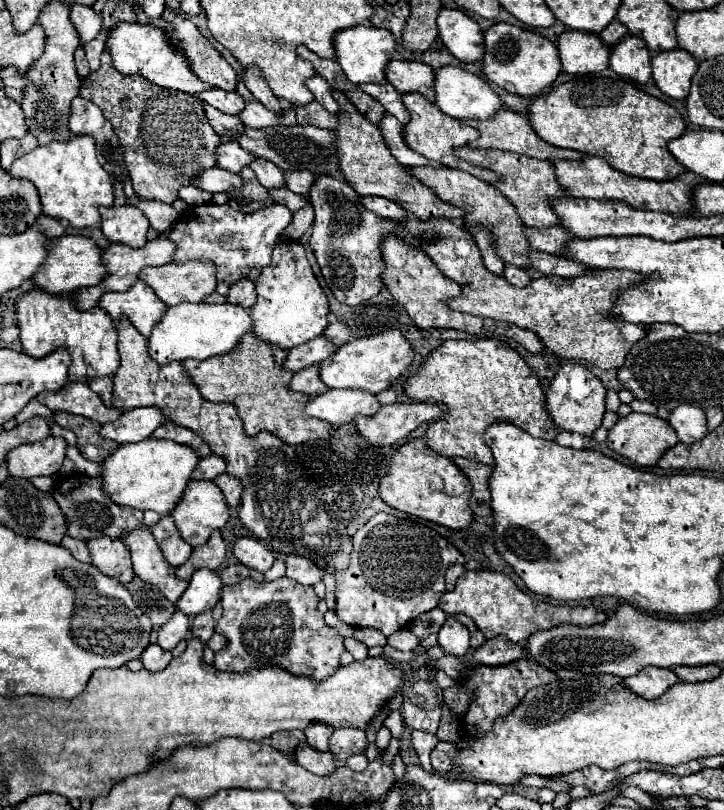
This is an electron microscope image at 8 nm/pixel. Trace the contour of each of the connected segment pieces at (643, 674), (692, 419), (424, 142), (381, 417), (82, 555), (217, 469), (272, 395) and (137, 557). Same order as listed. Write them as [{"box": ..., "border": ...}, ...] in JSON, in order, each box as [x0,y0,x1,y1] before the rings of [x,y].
[{"box":[624,668,678,698],"border":[[[644,668],[636,676],[630,676],[624,680],[630,690],[634,690],[638,696],[644,698],[658,698],[662,696],[670,686],[678,684],[678,676],[672,670],[666,668]]]},{"box":[668,404,708,444],"border":[[[682,404],[676,410],[672,410],[668,414],[668,424],[674,428],[680,442],[684,442],[684,444],[692,444],[692,442],[704,438],[708,432],[704,410],[694,408],[690,404]]]},{"box":[402,92,498,182],"border":[[[416,92],[402,94],[402,104],[406,106],[406,110],[410,114],[410,122],[402,126],[402,136],[404,136],[404,142],[406,142],[408,148],[412,148],[414,152],[418,152],[424,158],[428,158],[432,162],[438,162],[442,166],[464,170],[464,172],[468,172],[472,176],[478,176],[484,182],[496,182],[496,178],[498,178],[496,172],[490,172],[490,170],[484,170],[484,168],[476,168],[476,166],[456,158],[456,154],[454,154],[456,146],[466,146],[472,140],[472,130],[474,130],[472,126],[466,126],[460,120],[442,114],[432,102],[428,102],[422,94],[416,94]]]},{"box":[356,402,442,446],"border":[[[402,402],[382,406],[374,416],[356,416],[358,434],[372,446],[392,446],[420,424],[438,420],[442,410],[430,402]]]},{"box":[62,536,92,564],"border":[[[64,536],[62,546],[68,548],[70,554],[72,554],[78,562],[92,564],[92,558],[90,558],[90,552],[88,552],[88,546],[86,546],[82,540],[74,540],[74,538],[70,538],[70,536]]]},{"box":[192,456,226,480],"border":[[[206,456],[198,462],[196,470],[192,472],[192,480],[214,480],[218,474],[226,472],[226,462],[220,456]]]},{"box":[184,332,332,444],"border":[[[248,332],[248,336],[244,336],[244,340],[240,340],[240,348],[236,348],[236,352],[228,352],[228,356],[214,356],[212,360],[184,360],[184,368],[188,368],[188,374],[192,378],[192,382],[198,386],[200,394],[210,400],[210,402],[230,402],[236,406],[238,416],[244,422],[244,432],[248,436],[256,436],[258,432],[266,430],[274,436],[278,436],[282,442],[286,444],[298,444],[298,442],[308,442],[308,440],[328,440],[328,436],[332,434],[332,426],[304,416],[304,404],[310,400],[306,394],[300,392],[290,392],[288,390],[288,380],[292,378],[290,370],[284,370],[282,364],[276,364],[274,356],[286,356],[284,350],[266,344],[262,340],[258,340],[252,332]]]},{"box":[122,526,188,604],"border":[[[140,526],[134,532],[130,532],[128,536],[124,536],[122,540],[132,554],[134,574],[138,578],[142,578],[144,582],[154,584],[172,604],[176,604],[176,600],[188,588],[188,582],[176,578],[176,574],[174,574],[176,568],[164,560],[150,530]]]}]

